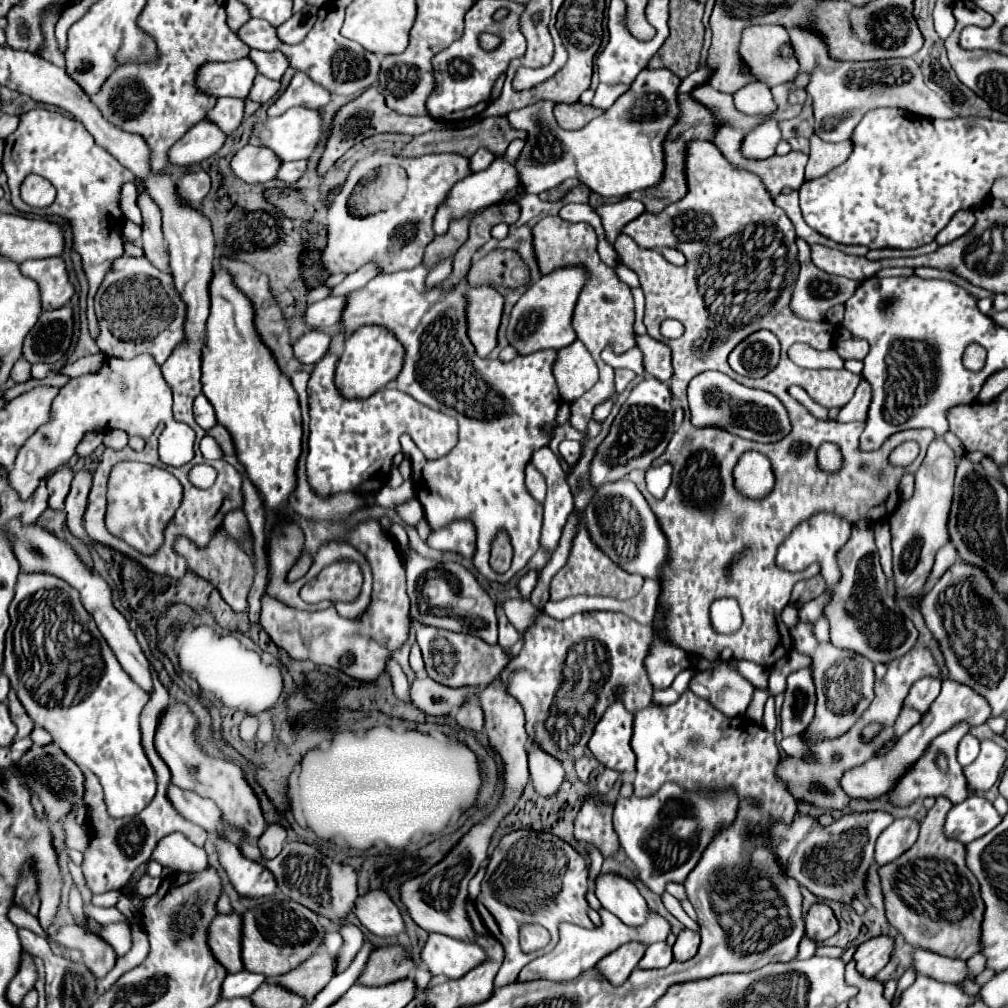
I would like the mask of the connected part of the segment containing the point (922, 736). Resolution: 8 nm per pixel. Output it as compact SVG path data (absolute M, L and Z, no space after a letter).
M945 679L943 687L941 687L941 695L933 701L929 711L921 717L921 721L917 725L913 725L905 735L901 735L897 739L897 743L893 745L891 751L887 751L881 757L869 759L861 767L845 771L845 775L841 777L843 791L853 799L879 799L879 797L891 793L895 789L897 781L905 775L905 769L909 769L909 765L917 763L917 759L925 753L929 743L939 733L947 731L953 723L959 723L959 721L967 721L969 725L981 725L981 723L985 723L985 719L989 719L989 715L991 715L989 703L979 693L975 693L971 687L961 685L953 679Z

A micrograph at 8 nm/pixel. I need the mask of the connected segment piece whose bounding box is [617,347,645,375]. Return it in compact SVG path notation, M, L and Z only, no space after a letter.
M631 347L631 351L625 351L617 357L627 361L627 369L633 369L637 375L645 375L645 369L643 369L643 363L641 363L643 355L641 355L641 351L637 351L637 347Z

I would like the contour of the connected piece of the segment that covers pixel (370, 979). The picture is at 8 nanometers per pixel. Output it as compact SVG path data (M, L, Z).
M383 947L369 955L369 963L365 965L365 971L361 973L361 979L357 979L357 983L365 987L387 985L407 977L413 967L415 965L411 963L403 947Z

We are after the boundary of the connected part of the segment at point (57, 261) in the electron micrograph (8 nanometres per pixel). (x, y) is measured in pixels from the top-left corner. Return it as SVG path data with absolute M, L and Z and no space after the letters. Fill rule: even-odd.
M61 257L25 261L19 265L19 271L25 277L29 275L29 279L37 281L43 309L63 307L73 297L73 285L69 283L69 275Z

